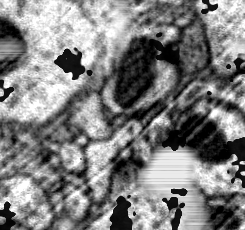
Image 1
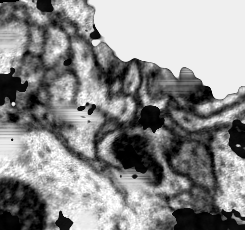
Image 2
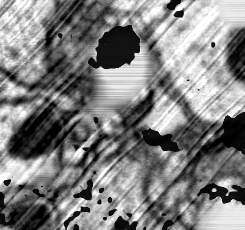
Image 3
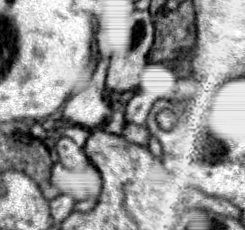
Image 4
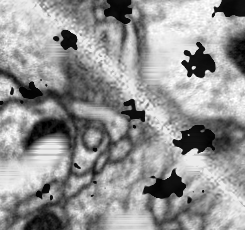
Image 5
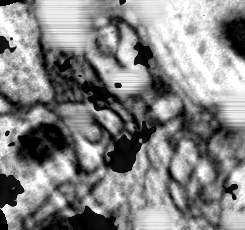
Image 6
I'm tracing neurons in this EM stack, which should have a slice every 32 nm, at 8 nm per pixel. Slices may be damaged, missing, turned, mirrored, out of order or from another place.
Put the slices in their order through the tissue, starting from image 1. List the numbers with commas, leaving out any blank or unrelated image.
1, 2, 3, 4, 5, 6

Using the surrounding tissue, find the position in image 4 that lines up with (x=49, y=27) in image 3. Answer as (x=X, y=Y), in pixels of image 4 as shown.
(x=197, y=8)

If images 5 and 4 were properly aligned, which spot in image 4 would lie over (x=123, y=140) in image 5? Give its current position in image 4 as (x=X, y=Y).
(x=130, y=123)

